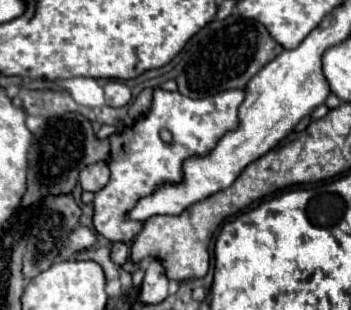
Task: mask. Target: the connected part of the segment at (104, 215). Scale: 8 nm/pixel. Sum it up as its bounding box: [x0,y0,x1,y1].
[94,88,244,242]

